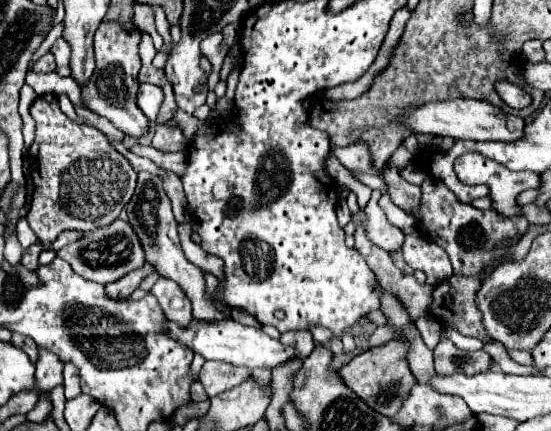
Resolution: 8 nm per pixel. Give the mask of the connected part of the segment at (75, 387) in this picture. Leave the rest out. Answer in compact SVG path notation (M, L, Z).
M64 363L64 389L66 389L66 399L74 399L82 393L80 375L72 363Z

